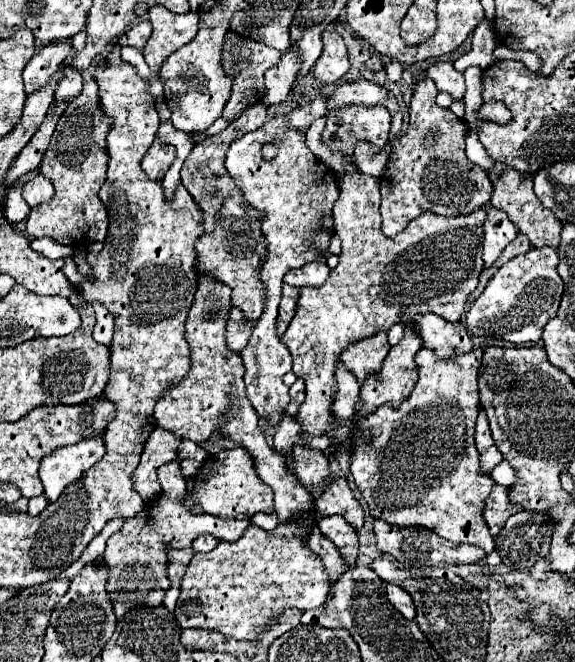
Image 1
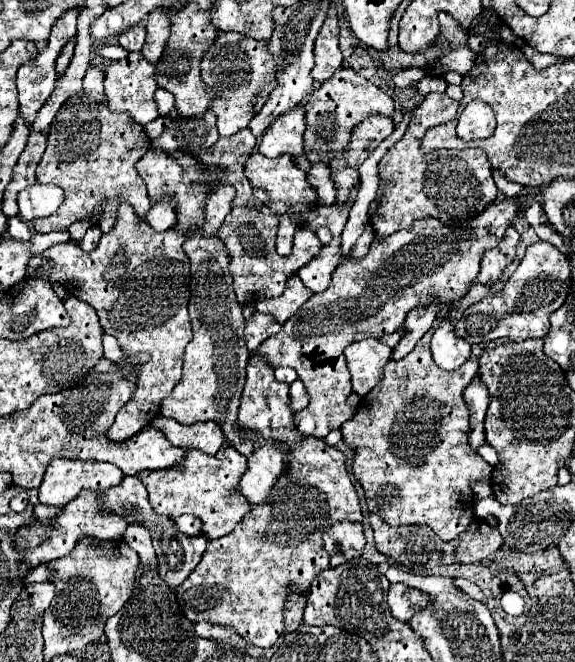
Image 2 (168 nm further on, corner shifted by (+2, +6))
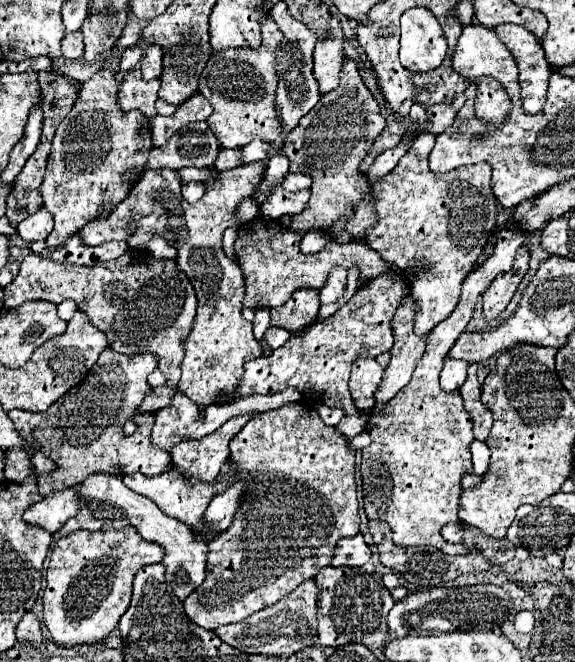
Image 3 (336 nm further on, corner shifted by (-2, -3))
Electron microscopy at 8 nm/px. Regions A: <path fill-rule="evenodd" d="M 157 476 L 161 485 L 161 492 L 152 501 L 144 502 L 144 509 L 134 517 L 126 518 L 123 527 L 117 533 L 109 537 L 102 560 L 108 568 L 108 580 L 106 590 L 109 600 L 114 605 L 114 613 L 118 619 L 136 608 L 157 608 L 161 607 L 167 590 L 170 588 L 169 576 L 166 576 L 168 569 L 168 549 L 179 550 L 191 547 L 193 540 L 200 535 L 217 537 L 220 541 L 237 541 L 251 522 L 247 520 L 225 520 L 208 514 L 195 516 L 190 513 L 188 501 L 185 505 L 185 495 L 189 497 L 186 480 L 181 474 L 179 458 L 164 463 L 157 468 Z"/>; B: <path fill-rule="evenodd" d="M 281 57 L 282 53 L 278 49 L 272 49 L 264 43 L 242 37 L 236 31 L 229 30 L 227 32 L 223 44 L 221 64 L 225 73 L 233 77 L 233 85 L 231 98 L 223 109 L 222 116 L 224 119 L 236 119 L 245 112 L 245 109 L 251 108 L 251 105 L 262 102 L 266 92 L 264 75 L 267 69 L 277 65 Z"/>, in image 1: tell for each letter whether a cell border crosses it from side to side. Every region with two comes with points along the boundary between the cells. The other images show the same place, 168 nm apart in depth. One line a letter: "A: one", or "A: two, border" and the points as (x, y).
A: one
B: one

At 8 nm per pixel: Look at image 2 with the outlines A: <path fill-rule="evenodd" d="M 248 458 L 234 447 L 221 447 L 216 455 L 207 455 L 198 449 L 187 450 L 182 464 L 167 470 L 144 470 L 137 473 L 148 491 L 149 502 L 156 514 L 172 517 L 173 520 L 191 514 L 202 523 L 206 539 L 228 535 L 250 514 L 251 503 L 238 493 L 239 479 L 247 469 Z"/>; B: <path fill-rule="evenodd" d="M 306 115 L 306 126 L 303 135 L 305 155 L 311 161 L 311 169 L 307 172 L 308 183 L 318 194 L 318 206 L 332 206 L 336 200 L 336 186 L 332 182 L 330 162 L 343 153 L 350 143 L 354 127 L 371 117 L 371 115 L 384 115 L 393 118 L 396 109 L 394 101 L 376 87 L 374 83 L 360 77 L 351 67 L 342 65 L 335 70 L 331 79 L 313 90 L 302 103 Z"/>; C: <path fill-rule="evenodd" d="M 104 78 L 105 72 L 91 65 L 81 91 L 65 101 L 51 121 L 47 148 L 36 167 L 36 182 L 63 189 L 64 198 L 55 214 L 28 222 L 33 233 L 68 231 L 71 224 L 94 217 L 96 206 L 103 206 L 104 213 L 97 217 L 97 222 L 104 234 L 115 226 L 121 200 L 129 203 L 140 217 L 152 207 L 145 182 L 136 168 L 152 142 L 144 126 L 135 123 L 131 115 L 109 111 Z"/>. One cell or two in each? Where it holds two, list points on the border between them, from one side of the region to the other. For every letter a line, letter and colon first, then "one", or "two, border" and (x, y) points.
A: one
B: one
C: one

